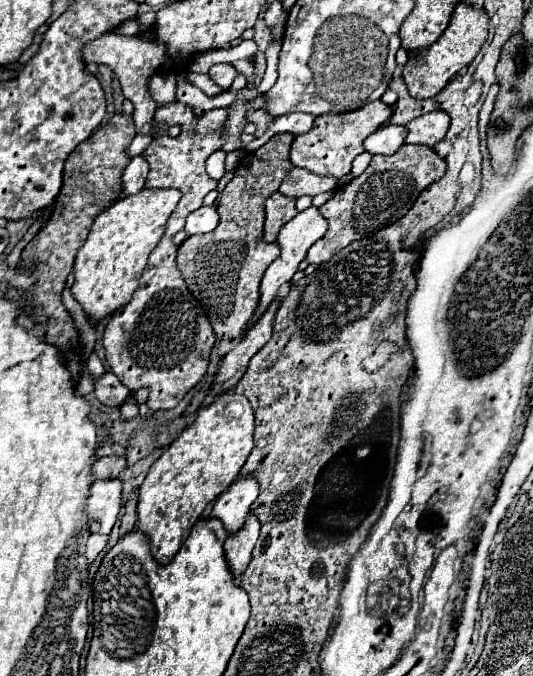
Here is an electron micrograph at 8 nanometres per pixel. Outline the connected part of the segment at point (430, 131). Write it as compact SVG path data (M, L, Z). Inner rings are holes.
M432 111L432 113L420 115L406 125L408 129L406 143L434 147L434 143L446 135L448 125L450 125L450 119L444 111Z

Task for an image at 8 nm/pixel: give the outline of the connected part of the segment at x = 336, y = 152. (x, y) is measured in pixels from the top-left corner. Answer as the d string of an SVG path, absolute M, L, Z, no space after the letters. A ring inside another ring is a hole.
M374 101L374 103L368 103L368 105L348 111L348 113L316 117L312 131L294 139L292 151L290 151L290 161L296 167L304 167L312 173L330 175L334 179L340 179L342 175L346 175L352 169L354 157L364 153L364 145L362 145L364 139L370 133L374 133L378 127L388 123L390 115L392 115L392 109L388 105L384 105L382 101Z

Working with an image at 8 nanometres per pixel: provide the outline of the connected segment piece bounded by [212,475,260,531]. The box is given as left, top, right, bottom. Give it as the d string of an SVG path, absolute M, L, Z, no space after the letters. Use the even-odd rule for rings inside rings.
M252 475L238 477L224 493L216 497L212 517L222 519L228 531L238 531L246 519L246 513L250 511L250 505L258 497L258 489L260 485Z

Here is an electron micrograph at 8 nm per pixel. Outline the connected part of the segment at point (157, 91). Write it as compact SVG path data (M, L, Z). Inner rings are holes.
M158 73L150 79L150 93L158 105L166 105L176 101L176 75L174 73Z

